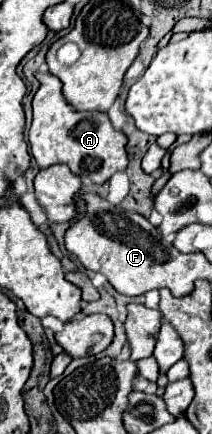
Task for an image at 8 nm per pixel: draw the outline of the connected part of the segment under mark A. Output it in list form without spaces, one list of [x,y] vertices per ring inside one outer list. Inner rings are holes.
[[[35,73],[41,83],[39,91],[33,97],[33,123],[29,131],[29,147],[33,159],[41,169],[67,163],[71,171],[79,177],[89,177],[93,183],[105,183],[117,171],[125,171],[127,167],[127,137],[123,131],[117,131],[107,113],[103,111],[75,111],[73,105],[67,103],[61,81],[51,73]]]

